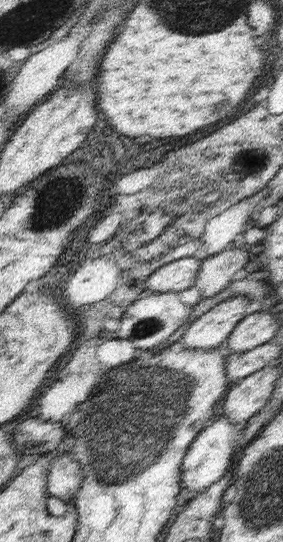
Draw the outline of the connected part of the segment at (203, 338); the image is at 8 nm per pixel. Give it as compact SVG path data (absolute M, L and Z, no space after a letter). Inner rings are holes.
M245 295L230 297L192 322L180 341L191 350L216 349L227 341L235 325L244 317L249 299Z

